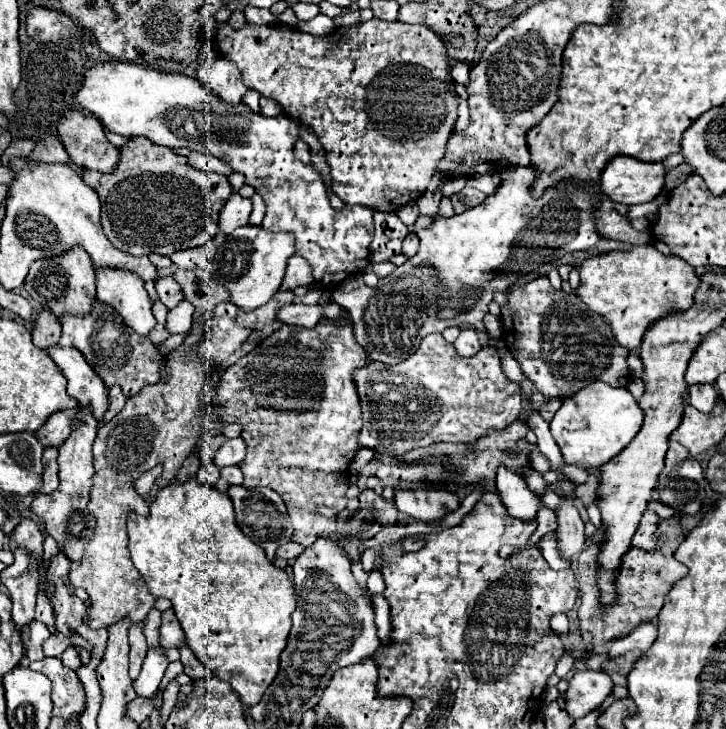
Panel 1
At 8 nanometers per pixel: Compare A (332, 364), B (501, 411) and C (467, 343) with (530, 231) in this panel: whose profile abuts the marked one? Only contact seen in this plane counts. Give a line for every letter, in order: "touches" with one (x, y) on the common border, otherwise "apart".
A: touches (353, 335)
B: touches (409, 356)
C: touches (470, 326)

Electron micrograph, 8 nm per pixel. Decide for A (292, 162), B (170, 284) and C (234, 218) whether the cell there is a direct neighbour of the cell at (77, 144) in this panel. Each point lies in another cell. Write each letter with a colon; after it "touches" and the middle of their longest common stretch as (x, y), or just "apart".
A: touches (96, 118)
B: apart
C: apart

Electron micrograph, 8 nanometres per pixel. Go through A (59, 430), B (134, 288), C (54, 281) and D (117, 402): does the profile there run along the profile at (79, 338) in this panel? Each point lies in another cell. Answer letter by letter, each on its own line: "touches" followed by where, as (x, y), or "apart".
A: apart
B: touches (122, 317)
C: touches (79, 315)
D: touches (120, 388)

